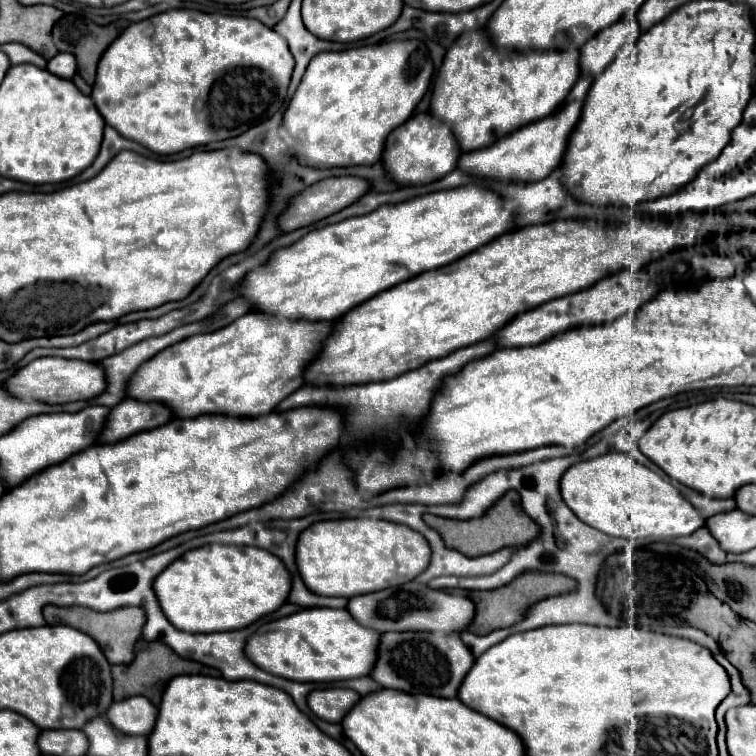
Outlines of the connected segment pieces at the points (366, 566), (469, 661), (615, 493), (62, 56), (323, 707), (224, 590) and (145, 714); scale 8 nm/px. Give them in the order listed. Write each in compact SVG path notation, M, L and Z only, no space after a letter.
M381 519L317 521L301 531L295 561L309 591L349 599L413 581L429 565L429 543L417 531Z
M387 631L381 633L377 645L377 661L369 673L381 687L399 689L407 693L425 693L435 697L457 697L457 689L473 667L475 659L461 641L459 633L431 633L431 631Z
M619 451L571 465L561 477L561 497L583 523L629 541L647 537L683 537L705 525L705 519L701 519L699 511L675 485Z
M59 53L59 55L55 55L49 61L49 65L47 65L49 71L53 71L55 75L61 75L65 79L71 79L73 77L75 67L77 67L77 61L75 61L75 57L71 53Z
M337 687L335 689L313 689L307 695L307 705L317 717L329 723L341 723L345 713L353 707L353 703L357 703L357 697L361 695L353 689L337 689Z
M203 545L183 553L173 565L165 567L153 591L165 617L187 633L233 631L251 625L263 615L279 609L289 595L291 579L273 553L259 547Z
M127 697L107 709L111 725L125 735L149 735L155 725L157 709L147 697Z

